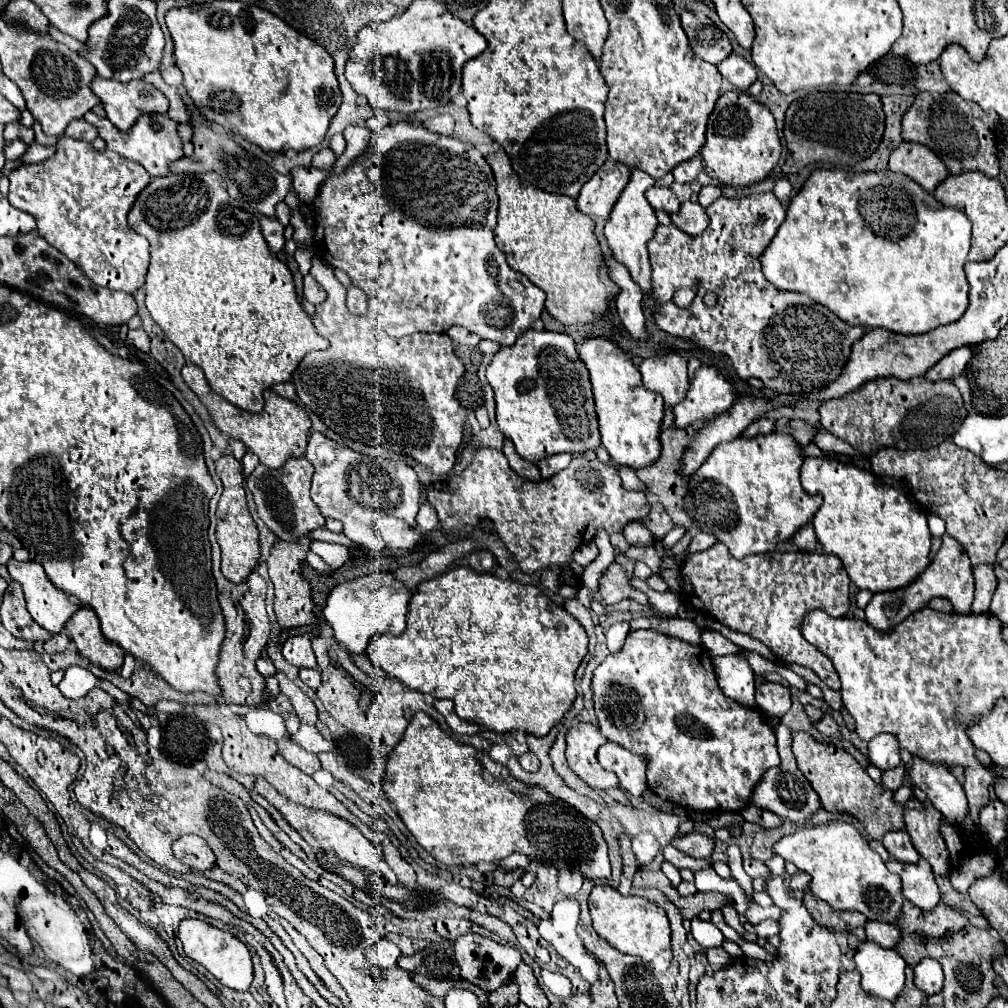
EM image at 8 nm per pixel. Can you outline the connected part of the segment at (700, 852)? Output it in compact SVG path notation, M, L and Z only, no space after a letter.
M686 832L686 834L676 834L672 840L670 840L670 844L676 848L676 850L680 850L680 852L684 852L684 854L688 854L688 856L694 856L694 858L710 858L710 854L712 854L712 848L714 848L714 840L712 838L708 838L708 836L704 836L704 834L698 834L698 832Z

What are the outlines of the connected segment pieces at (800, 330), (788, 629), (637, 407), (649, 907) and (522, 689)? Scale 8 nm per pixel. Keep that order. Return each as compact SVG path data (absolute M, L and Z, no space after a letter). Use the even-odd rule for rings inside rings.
M772 192L752 194L746 198L722 196L706 208L706 214L710 218L710 224L700 236L690 236L678 230L674 224L660 224L656 228L656 234L648 242L652 264L652 290L654 296L662 302L660 310L656 312L658 328L676 338L688 340L702 350L728 356L740 380L758 378L764 382L764 388L768 392L812 394L824 390L830 382L838 380L850 358L850 348L856 340L864 336L864 328L850 326L806 294L778 290L764 278L760 270L760 254L770 244L786 216L780 200ZM680 288L696 290L696 296L688 308L678 308L672 300L674 292ZM706 294L716 296L714 306L704 304Z
M714 544L712 548L692 554L684 564L682 564L682 576L684 576L684 588L680 590L680 598L684 604L690 604L696 610L708 612L714 616L718 622L728 626L730 630L748 634L750 638L756 638L764 642L774 656L794 662L800 666L806 666L814 670L824 684L832 690L840 690L840 676L828 656L824 656L816 646L812 646L804 636L802 636L802 624L808 612L812 610L824 610L832 618L840 618L848 612L850 608L850 598L848 598L848 586L850 578L844 572L844 566L838 556L826 554L826 552L768 552L768 556L746 556L744 560L736 560L730 556L728 548L724 544Z
M586 338L578 346L578 354L590 372L602 446L608 450L612 462L634 470L652 464L660 452L658 434L664 416L662 396L644 388L638 368L614 340Z
M598 884L592 888L590 894L590 914L592 926L600 938L612 944L616 950L624 954L634 954L642 960L652 960L656 956L672 960L670 948L670 922L662 908L658 908L648 898L640 896L622 896L616 888L608 884Z
M466 566L426 580L416 590L410 600L404 634L376 636L368 646L370 660L390 678L434 698L452 700L462 720L498 734L522 730L534 736L546 736L570 712L576 700L574 674L588 652L588 636L582 624L562 606L556 606L542 590Z

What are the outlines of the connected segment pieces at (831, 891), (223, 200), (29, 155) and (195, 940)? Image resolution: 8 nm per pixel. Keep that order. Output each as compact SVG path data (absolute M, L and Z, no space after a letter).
M834 822L820 826L806 826L790 836L784 836L774 852L786 862L794 862L800 870L812 876L812 892L828 902L834 910L856 910L868 920L894 924L902 916L902 884L900 876L886 870L882 858L868 848L868 840L850 824Z
M206 172L206 174L170 174L164 178L154 178L136 198L132 210L128 212L128 226L146 236L150 242L150 268L146 274L146 282L144 282L144 290L146 290L146 308L150 312L150 316L154 318L154 322L166 332L166 336L172 340L172 344L184 354L184 358L196 366L200 366L206 374L206 380L210 384L210 388L220 394L222 398L226 398L228 402L232 402L234 406L246 410L246 412L260 412L264 408L264 398L262 392L266 388L272 388L278 382L288 382L294 374L294 370L298 368L300 360L312 352L312 350L326 350L330 346L330 342L326 338L322 338L316 330L312 320L308 318L308 314L304 312L302 304L298 302L296 290L294 290L294 280L290 270L270 252L264 236L262 236L262 228L260 228L260 214L244 200L234 200L230 198L224 180L220 180L220 176L216 176L214 172Z
M28 146L28 150L22 154L20 162L22 162L22 164L34 164L34 162L42 162L42 160L50 158L52 154L54 154L54 146L52 146L52 148L44 148L44 146L40 146L40 148Z
M182 920L180 928L178 928L178 938L184 946L184 952L192 960L202 964L218 982L222 982L224 986L228 986L232 990L248 990L250 988L250 984L254 980L250 952L236 936L232 936L230 932L224 932L220 928L214 928L202 920Z

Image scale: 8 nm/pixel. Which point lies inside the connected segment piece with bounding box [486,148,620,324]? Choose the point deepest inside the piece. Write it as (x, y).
(544, 236)

